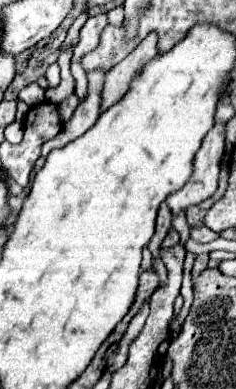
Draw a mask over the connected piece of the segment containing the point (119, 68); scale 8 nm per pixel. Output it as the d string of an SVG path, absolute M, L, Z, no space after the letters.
M150 33L124 61L106 73L106 83L102 87L102 113L118 103L128 91L134 75L158 55L156 33Z

